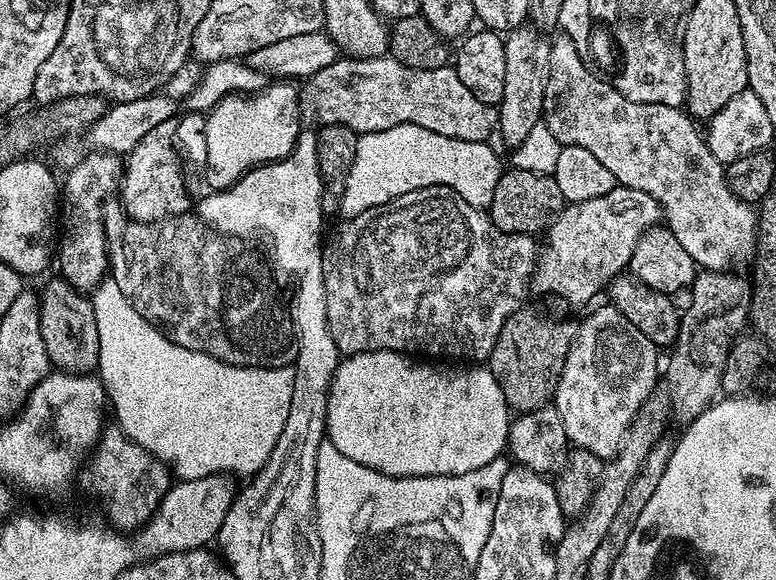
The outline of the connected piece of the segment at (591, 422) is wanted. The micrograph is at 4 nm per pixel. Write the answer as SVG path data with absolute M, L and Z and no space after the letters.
M605 306L605 308L596 308L583 321L579 321L576 329L576 340L570 346L570 354L566 358L566 366L562 366L562 378L556 387L554 397L554 407L558 410L558 414L562 414L562 426L566 426L566 434L568 435L569 445L577 448L585 448L590 454L594 454L602 461L609 461L616 455L616 451L620 449L620 444L624 441L624 435L628 433L628 428L634 422L634 418L638 414L638 410L646 402L646 398L656 388L658 379L658 368L656 372L656 352L657 345L650 342L650 338L646 338L646 334L642 334L642 330L638 330L638 326L634 326L634 322L630 322L630 318L626 318L618 309Z

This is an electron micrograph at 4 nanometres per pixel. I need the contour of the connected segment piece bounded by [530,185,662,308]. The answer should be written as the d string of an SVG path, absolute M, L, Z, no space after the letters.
M617 185L614 190L610 190L609 193L602 195L599 198L587 199L586 202L574 203L565 205L563 211L556 216L556 219L552 221L551 226L546 230L545 238L548 244L541 247L539 254L537 255L536 270L532 276L532 283L530 285L531 291L536 295L545 296L547 294L558 294L564 296L566 300L570 302L571 307L578 308L588 303L599 291L600 293L611 283L611 280L621 275L628 267L629 260L633 256L634 248L638 244L641 235L647 228L655 227L662 218L662 209L660 203L651 198L650 194L642 190L634 190L633 188L626 187L624 185Z

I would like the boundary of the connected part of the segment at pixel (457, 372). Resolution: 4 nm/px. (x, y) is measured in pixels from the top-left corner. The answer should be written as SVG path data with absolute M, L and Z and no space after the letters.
M390 350L359 352L353 356L345 355L336 368L332 385L328 391L327 443L336 448L338 455L346 454L346 458L352 459L353 462L358 462L362 466L370 466L370 470L378 470L387 476L457 476L458 474L470 474L470 470L478 470L478 466L486 466L490 462L501 459L502 453L508 446L510 409L502 394L502 386L498 386L498 378L494 378L494 374L487 366L435 368L432 364L435 363L425 362L423 359L413 358L403 352L391 352Z

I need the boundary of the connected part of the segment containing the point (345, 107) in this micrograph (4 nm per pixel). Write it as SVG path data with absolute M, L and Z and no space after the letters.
M392 55L374 58L337 58L326 70L310 77L310 84L316 91L316 116L321 125L341 124L357 134L390 130L394 126L410 123L432 130L436 134L451 136L454 139L487 141L488 135L498 128L498 112L493 105L478 102L470 90L458 78L455 67L435 68L434 70L414 70L402 66Z

